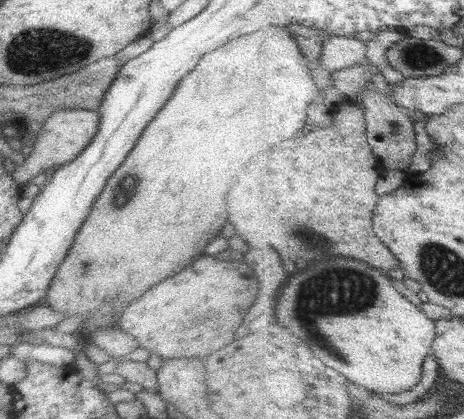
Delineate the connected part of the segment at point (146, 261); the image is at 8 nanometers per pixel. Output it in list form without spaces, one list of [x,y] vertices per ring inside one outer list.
[[[274,27],[272,33],[270,33],[270,29],[264,29],[264,33],[252,33],[252,35],[246,35],[242,39],[234,39],[234,41],[226,43],[224,47],[216,49],[214,53],[204,55],[200,59],[198,67],[192,73],[188,73],[177,84],[177,88],[170,96],[170,99],[162,106],[155,119],[144,128],[142,135],[138,138],[130,153],[128,153],[122,165],[108,178],[106,186],[104,186],[103,191],[100,192],[94,202],[90,214],[88,214],[88,217],[77,231],[72,247],[69,247],[66,257],[60,264],[58,271],[56,271],[54,280],[52,280],[43,302],[60,314],[68,314],[65,315],[65,318],[84,315],[84,320],[78,330],[81,336],[87,336],[96,330],[102,330],[106,327],[117,327],[125,308],[128,308],[128,305],[134,301],[130,297],[132,291],[148,291],[156,283],[160,283],[160,281],[176,275],[176,273],[183,272],[197,258],[205,255],[204,249],[206,249],[206,246],[214,240],[216,235],[220,235],[220,229],[228,223],[226,195],[230,191],[234,175],[240,173],[240,169],[244,167],[246,161],[254,159],[258,153],[264,153],[264,151],[258,151],[258,149],[274,149],[278,143],[296,137],[306,127],[306,121],[310,123],[308,120],[308,105],[312,105],[316,99],[319,99],[318,94],[320,94],[320,85],[316,83],[316,79],[314,79],[314,75],[310,71],[310,61],[302,54],[300,45],[298,45],[292,34],[292,29],[288,29],[288,27]]]

